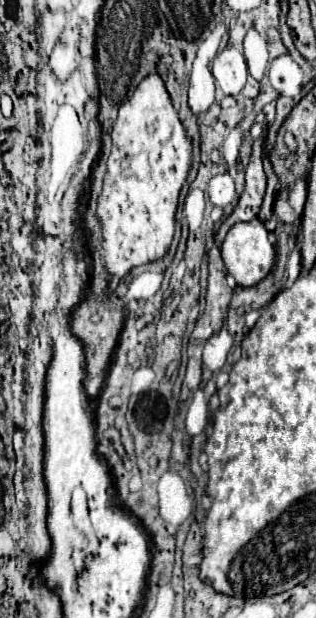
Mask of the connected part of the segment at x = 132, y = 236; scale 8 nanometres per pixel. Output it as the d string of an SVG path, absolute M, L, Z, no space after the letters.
M150 73L148 77L144 77L134 93L124 103L120 103L118 119L110 135L112 151L106 161L104 185L96 207L96 219L102 227L102 255L108 271L106 297L116 291L118 283L130 269L150 261L158 261L168 253L176 229L178 195L192 167L192 139L186 135L170 93L166 91L164 81L158 73Z

